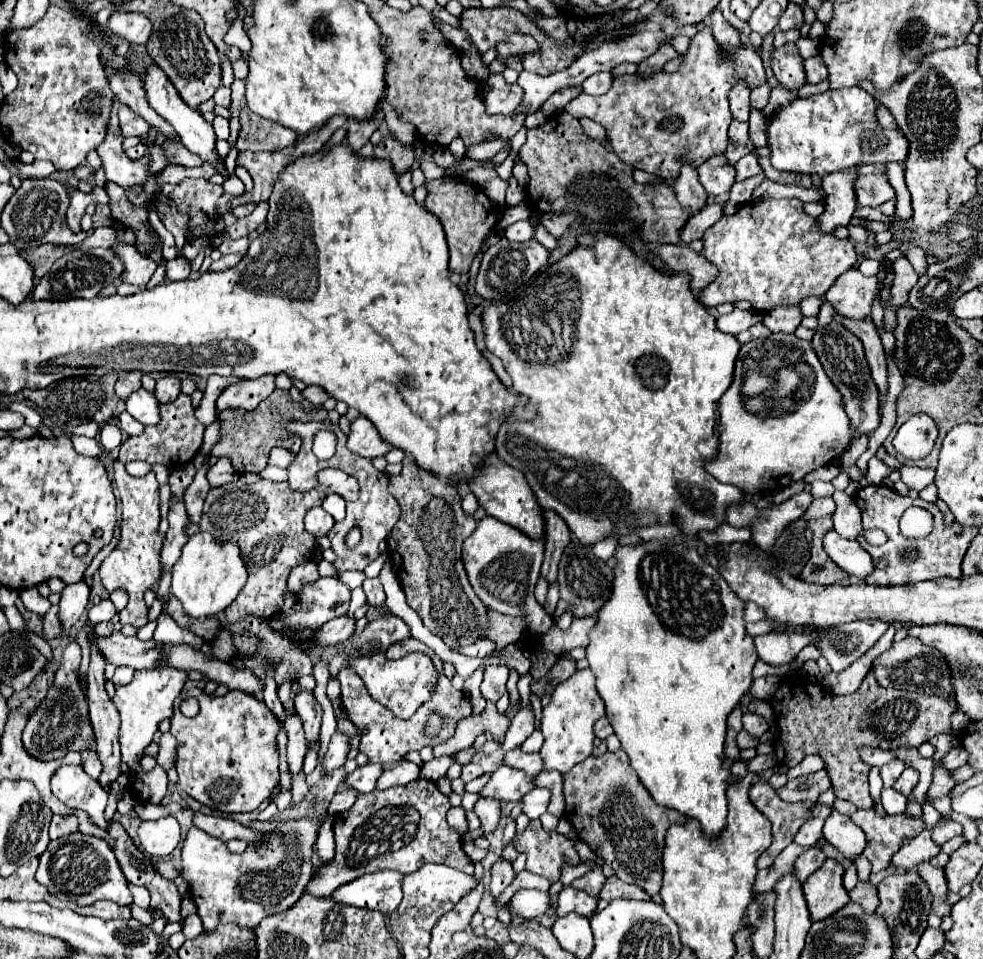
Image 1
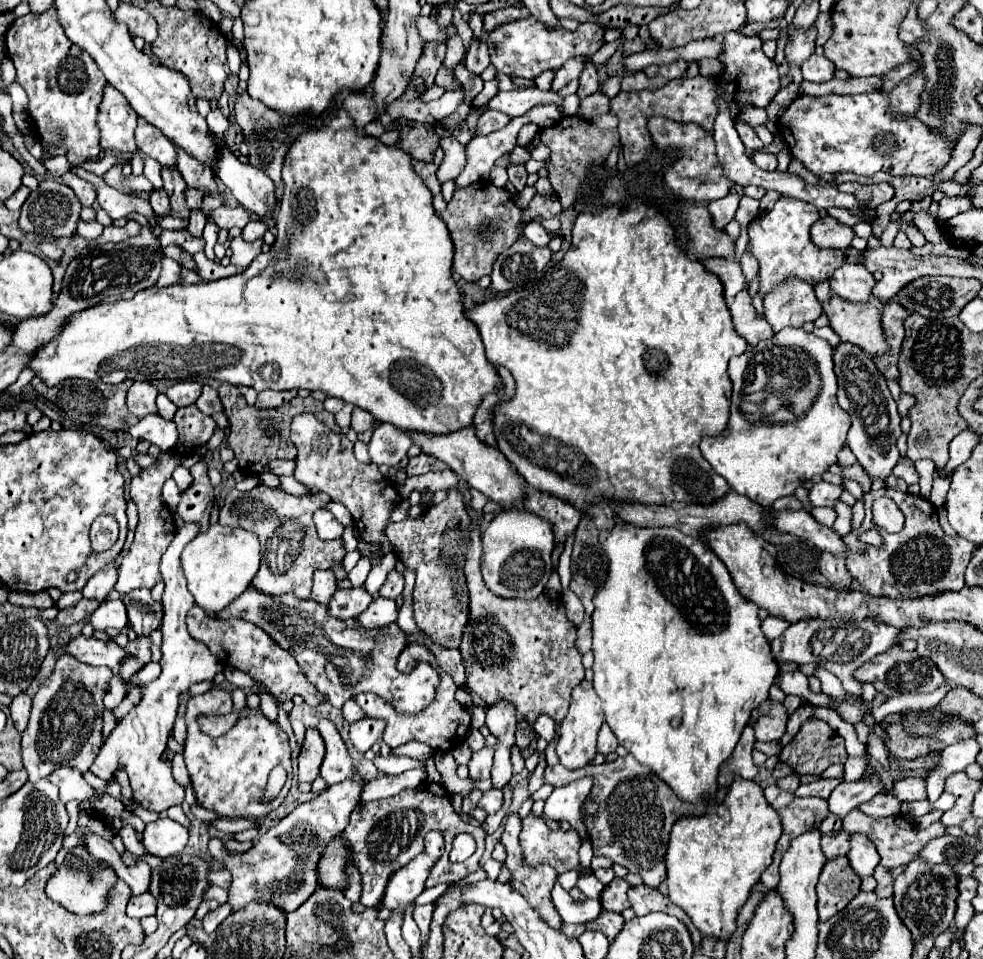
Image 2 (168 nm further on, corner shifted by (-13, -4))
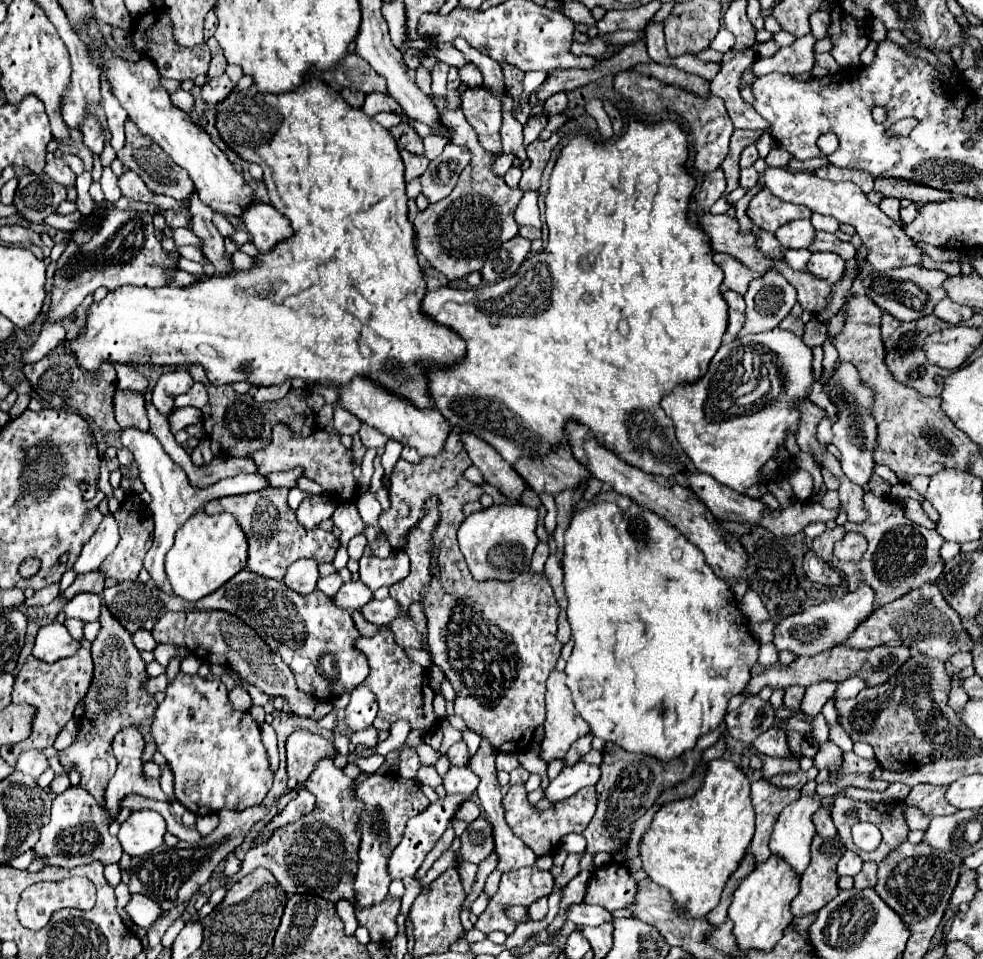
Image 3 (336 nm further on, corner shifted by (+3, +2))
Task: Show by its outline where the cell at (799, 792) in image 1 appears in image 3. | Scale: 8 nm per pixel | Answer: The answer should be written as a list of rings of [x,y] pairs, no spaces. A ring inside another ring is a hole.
[[[812,767],[812,769],[808,769],[808,771],[798,769],[798,771],[794,771],[794,773],[784,773],[784,775],[774,777],[772,783],[774,783],[776,787],[784,787],[784,789],[802,789],[808,781],[814,781],[816,775],[818,775],[818,769],[816,769],[816,767]]]

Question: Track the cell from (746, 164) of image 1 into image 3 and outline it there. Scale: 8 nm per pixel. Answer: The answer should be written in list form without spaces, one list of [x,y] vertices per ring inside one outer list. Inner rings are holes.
[[[748,145],[744,151],[742,151],[742,159],[740,159],[740,167],[752,167],[754,161],[758,159],[758,149],[754,145]]]

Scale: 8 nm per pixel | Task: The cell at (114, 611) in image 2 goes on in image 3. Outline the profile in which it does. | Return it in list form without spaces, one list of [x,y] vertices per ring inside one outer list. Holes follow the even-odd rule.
[[[80,593],[72,601],[66,603],[64,613],[66,617],[74,617],[80,621],[98,621],[100,619],[100,609],[102,609],[102,597],[94,593]]]

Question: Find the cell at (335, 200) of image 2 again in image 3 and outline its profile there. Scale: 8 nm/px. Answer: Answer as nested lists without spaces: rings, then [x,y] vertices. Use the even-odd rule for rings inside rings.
[[[308,75],[308,81],[296,93],[280,93],[276,97],[268,97],[268,93],[256,93],[256,89],[246,91],[232,91],[232,97],[226,97],[218,105],[218,119],[216,127],[222,135],[222,139],[238,153],[242,159],[250,163],[258,163],[264,169],[264,183],[268,187],[270,203],[284,211],[284,217],[290,219],[292,225],[292,237],[280,241],[272,251],[258,253],[254,257],[254,267],[248,271],[236,271],[230,275],[214,275],[204,277],[188,287],[120,287],[116,291],[110,291],[102,301],[94,301],[88,309],[86,327],[82,333],[78,333],[76,339],[64,339],[62,345],[70,349],[72,357],[76,359],[78,367],[84,371],[94,373],[102,363],[122,363],[130,367],[138,365],[204,365],[206,375],[210,377],[210,383],[214,385],[230,385],[236,381],[248,381],[256,387],[272,387],[280,385],[288,379],[300,377],[304,381],[328,385],[328,387],[344,387],[354,377],[366,377],[374,381],[376,385],[388,389],[388,393],[394,393],[396,397],[402,397],[416,405],[418,409],[434,409],[434,401],[428,393],[428,371],[422,363],[432,363],[436,367],[454,367],[466,357],[466,341],[460,339],[458,333],[454,333],[450,327],[440,325],[430,315],[422,311],[422,299],[428,293],[424,273],[418,265],[418,249],[416,249],[416,233],[414,225],[408,221],[408,195],[406,195],[406,181],[404,181],[404,163],[400,159],[400,151],[396,147],[396,141],[392,135],[378,125],[372,117],[366,117],[360,109],[352,109],[338,91],[334,91],[326,81],[322,81],[318,75]]]

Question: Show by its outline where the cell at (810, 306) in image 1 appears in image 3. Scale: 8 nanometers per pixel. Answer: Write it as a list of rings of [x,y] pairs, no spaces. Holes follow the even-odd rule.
[[[788,249],[784,253],[784,261],[790,269],[794,271],[806,271],[806,265],[808,265],[808,259],[810,259],[810,251],[808,249]]]

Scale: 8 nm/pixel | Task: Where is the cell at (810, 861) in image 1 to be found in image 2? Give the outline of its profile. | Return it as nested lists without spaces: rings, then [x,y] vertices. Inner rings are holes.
[[[846,831],[822,835],[822,851],[824,851],[826,859],[834,859],[838,855],[848,853],[848,839],[850,839],[850,833],[846,833]]]

